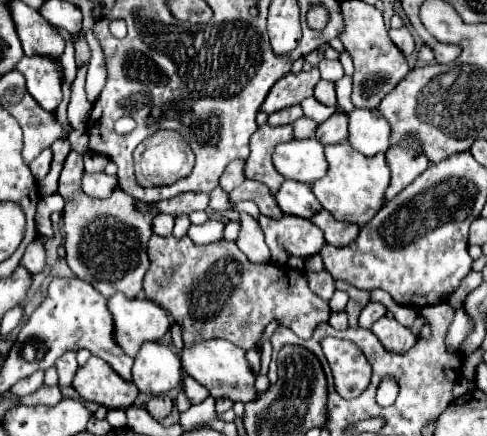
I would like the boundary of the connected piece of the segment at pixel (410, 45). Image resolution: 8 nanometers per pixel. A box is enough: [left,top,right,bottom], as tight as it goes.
[390,27,414,55]

